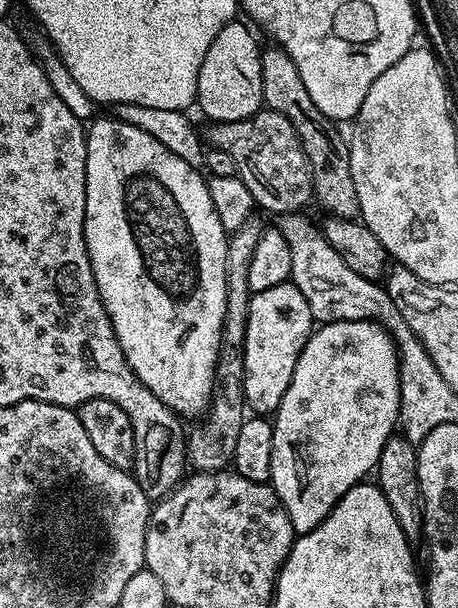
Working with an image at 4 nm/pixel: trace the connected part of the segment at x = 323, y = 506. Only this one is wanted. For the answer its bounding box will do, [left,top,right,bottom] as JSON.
[269,321,401,535]

